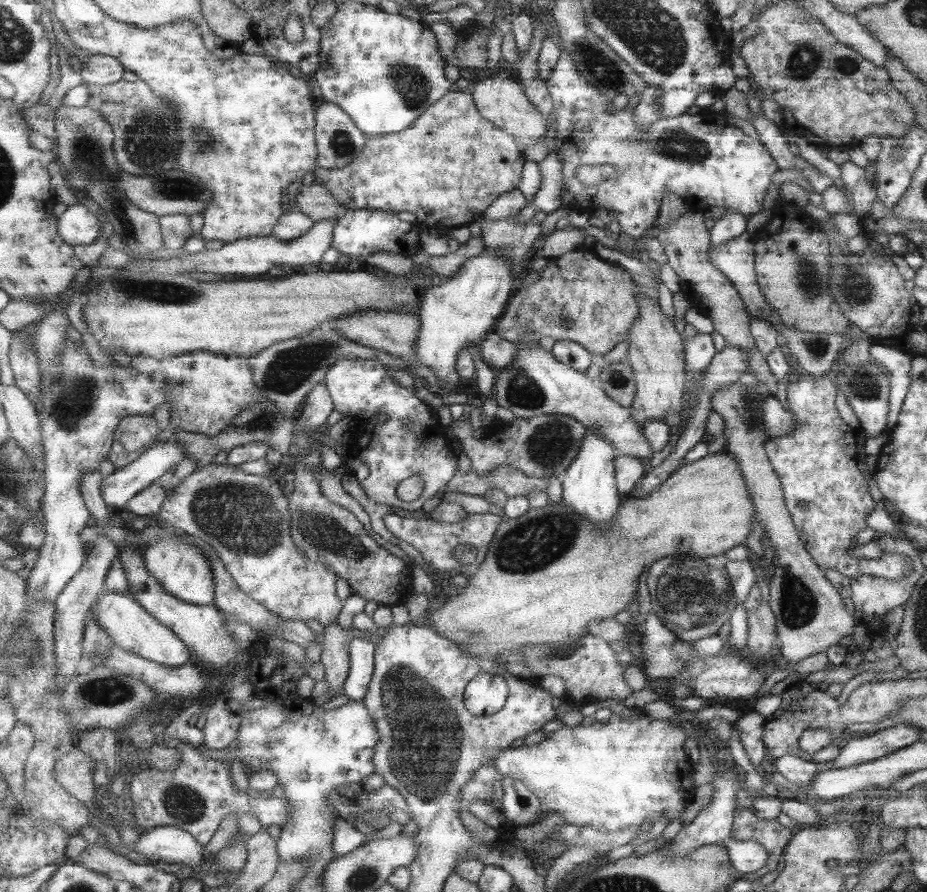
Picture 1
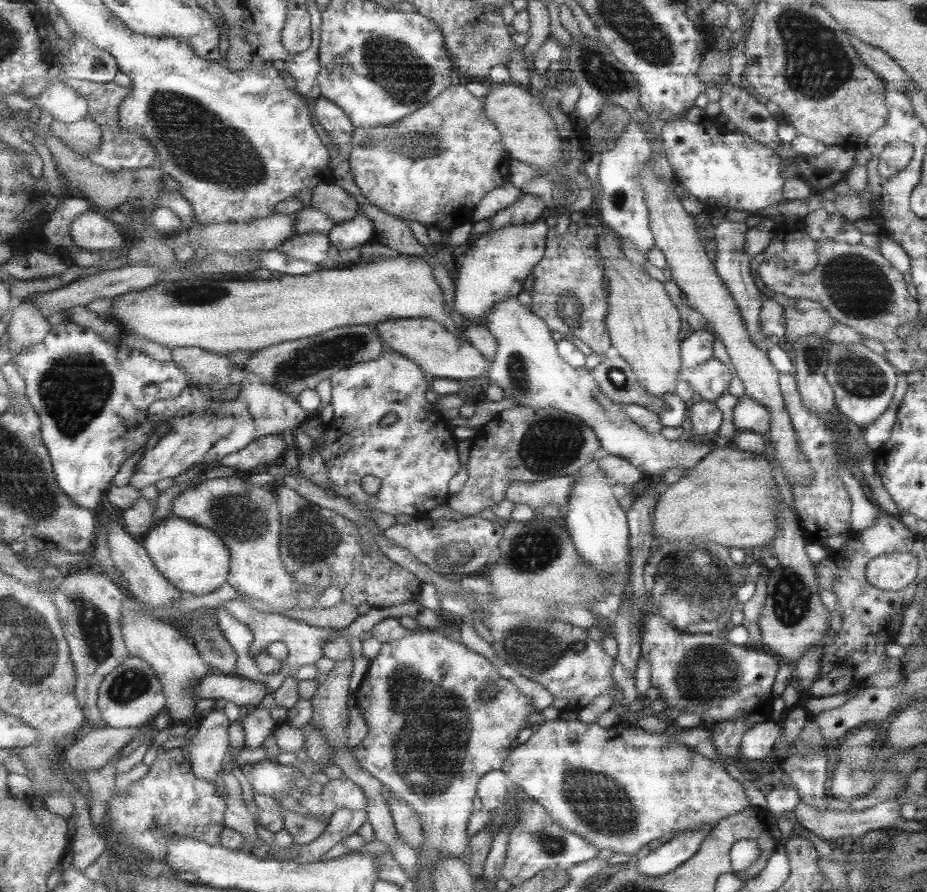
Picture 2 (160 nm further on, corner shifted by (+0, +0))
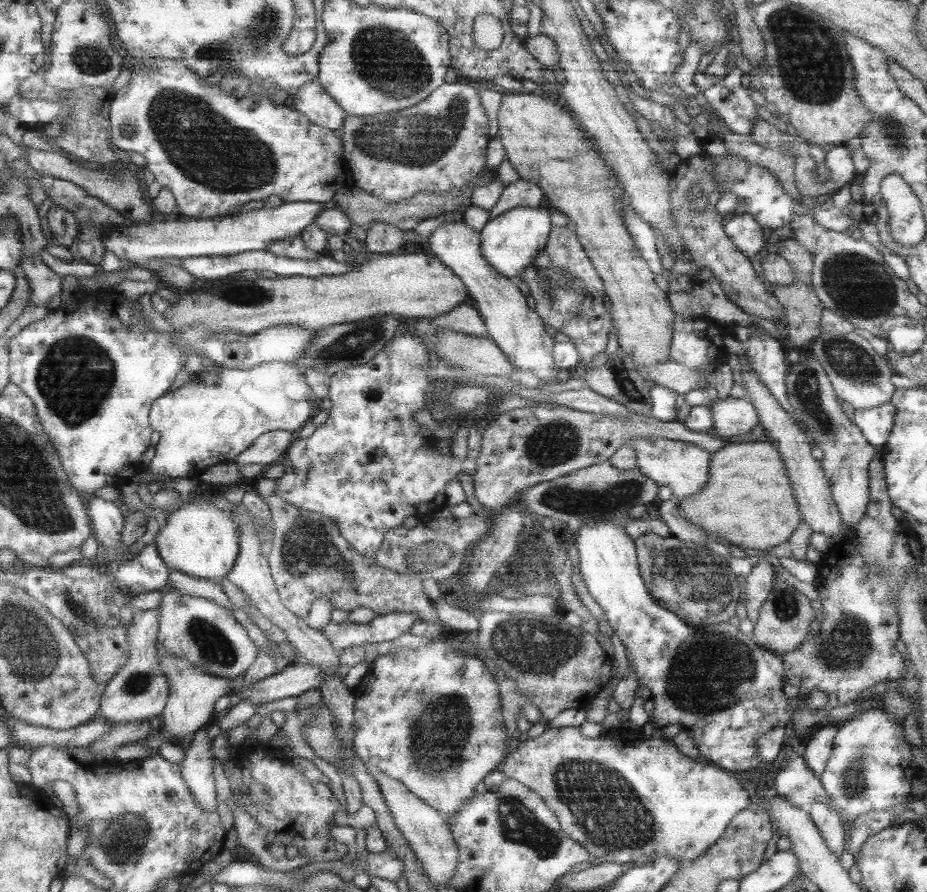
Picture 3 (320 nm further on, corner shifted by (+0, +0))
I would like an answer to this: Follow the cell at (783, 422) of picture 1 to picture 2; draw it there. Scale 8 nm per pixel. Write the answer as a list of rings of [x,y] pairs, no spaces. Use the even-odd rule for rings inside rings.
[[[742,397],[731,412],[735,431],[751,432],[766,437],[769,430],[769,413],[760,403]]]

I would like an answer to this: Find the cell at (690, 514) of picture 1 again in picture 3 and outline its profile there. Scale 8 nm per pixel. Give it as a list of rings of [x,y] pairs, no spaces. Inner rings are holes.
[[[765,440],[757,442],[743,442],[726,444],[717,453],[711,454],[712,459],[708,469],[708,482],[695,494],[681,499],[679,503],[680,515],[691,526],[702,528],[709,533],[716,534],[717,540],[724,544],[734,544],[740,549],[767,551],[773,546],[786,543],[795,528],[801,523],[799,511],[793,496],[790,482],[781,458],[773,444]]]

